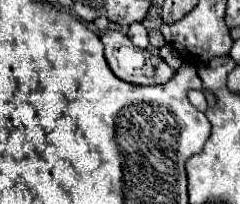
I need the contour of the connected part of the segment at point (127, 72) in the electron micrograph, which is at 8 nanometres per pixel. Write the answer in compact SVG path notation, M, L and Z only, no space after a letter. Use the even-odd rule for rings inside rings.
M107 29L99 33L101 43L105 45L105 59L111 71L135 85L163 85L173 79L177 73L163 61L159 55L149 53L147 49L133 47L127 33L119 29Z

